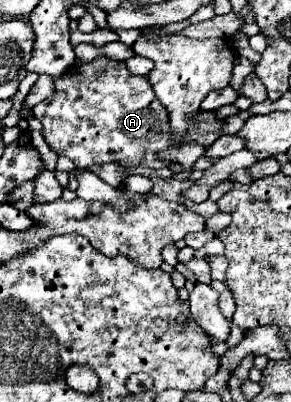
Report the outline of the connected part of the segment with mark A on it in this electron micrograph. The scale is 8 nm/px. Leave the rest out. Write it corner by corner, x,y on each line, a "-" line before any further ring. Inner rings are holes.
97,58
89,64
75,62
69,72
55,78
55,94
33,108
35,118
43,120
43,136
55,154
67,156
77,168
89,168
91,164
119,162
129,168
163,168
169,162
157,158
159,150
173,146
167,138
169,118
165,120
165,108
153,96
153,90
145,76
133,76
125,62

